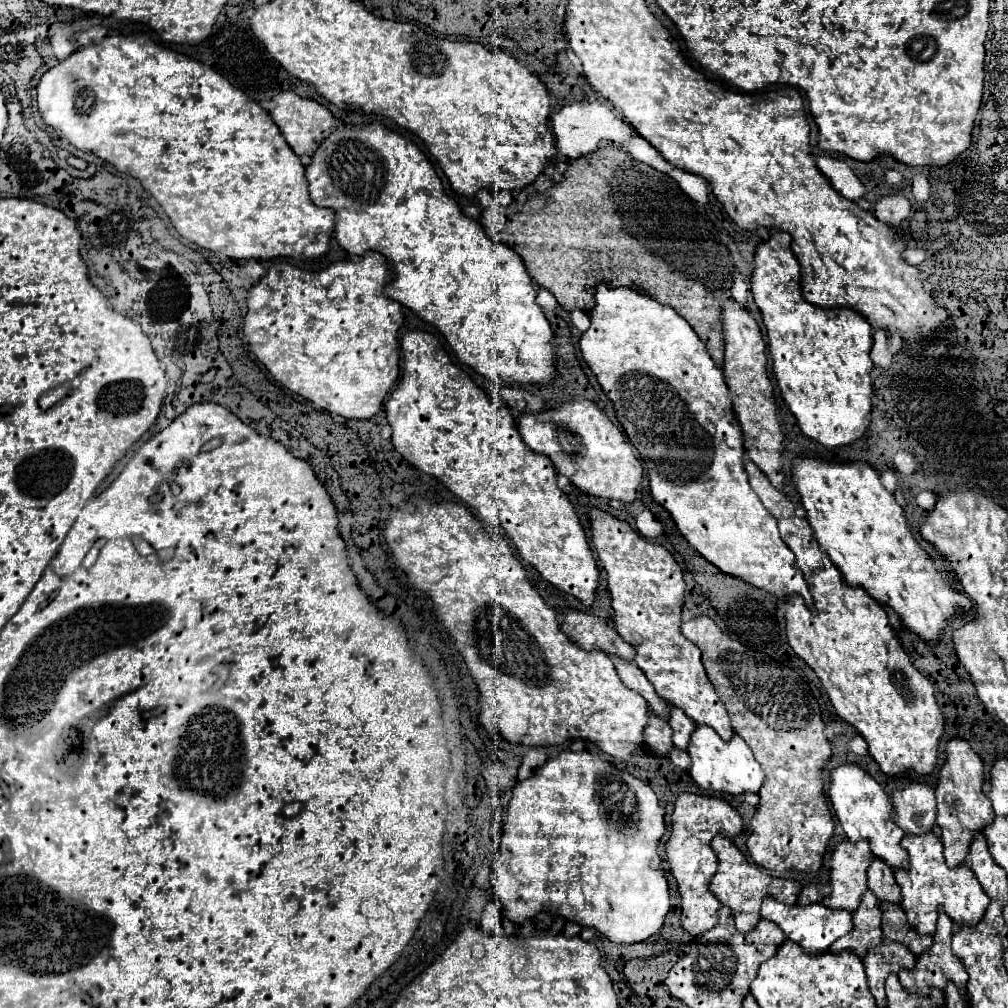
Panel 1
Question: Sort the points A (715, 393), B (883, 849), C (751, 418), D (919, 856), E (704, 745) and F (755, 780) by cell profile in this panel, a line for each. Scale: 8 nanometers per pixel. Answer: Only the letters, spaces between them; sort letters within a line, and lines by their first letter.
A
B
C
D
E F

